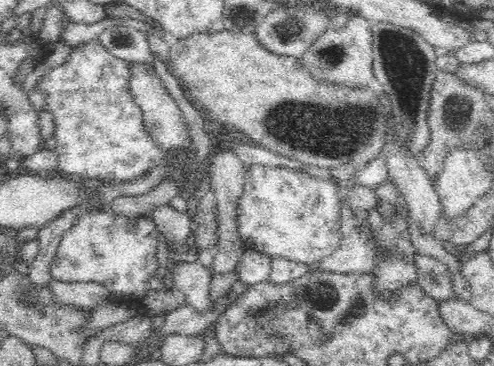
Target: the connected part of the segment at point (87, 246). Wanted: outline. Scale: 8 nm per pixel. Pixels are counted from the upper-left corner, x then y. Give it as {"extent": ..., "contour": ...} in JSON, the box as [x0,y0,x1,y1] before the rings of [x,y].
{"extent":[51,209,159,302],"contour":[[[110,209],[96,210],[82,214],[74,222],[74,226],[66,231],[64,238],[52,264],[51,278],[60,282],[95,282],[105,286],[110,296],[118,298],[118,302],[138,300],[142,302],[144,296],[150,292],[148,280],[156,278],[158,274],[158,258],[156,257],[159,244],[159,230],[150,216],[118,215]]]}

